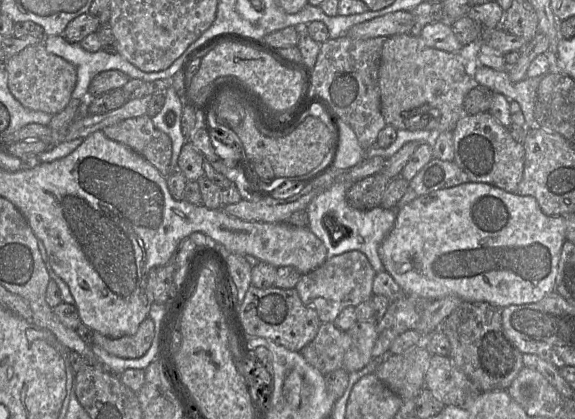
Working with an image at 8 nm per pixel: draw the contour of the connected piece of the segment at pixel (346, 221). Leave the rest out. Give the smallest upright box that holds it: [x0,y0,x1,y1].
[285,183,396,271]

